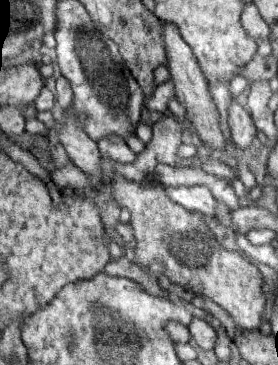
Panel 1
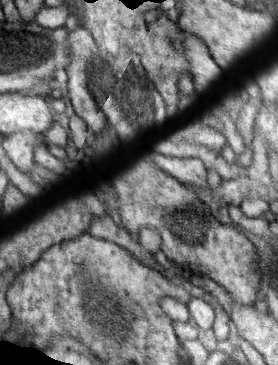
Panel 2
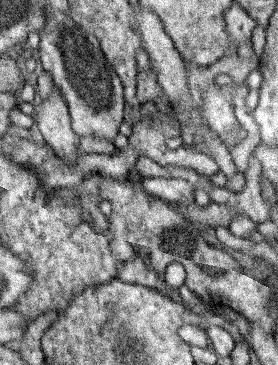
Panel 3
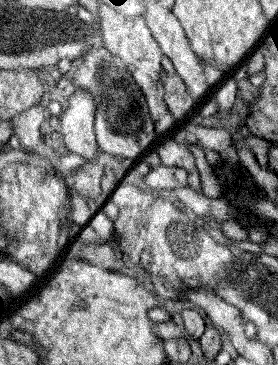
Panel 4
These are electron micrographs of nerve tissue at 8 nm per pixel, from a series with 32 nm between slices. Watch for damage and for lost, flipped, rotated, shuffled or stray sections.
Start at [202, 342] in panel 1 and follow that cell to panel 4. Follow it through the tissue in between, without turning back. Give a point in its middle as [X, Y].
[195, 324]

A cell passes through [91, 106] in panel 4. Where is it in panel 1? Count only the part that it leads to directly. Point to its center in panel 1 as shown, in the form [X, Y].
[84, 153]

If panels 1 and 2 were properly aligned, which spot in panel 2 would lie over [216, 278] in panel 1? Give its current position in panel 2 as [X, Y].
[212, 254]

